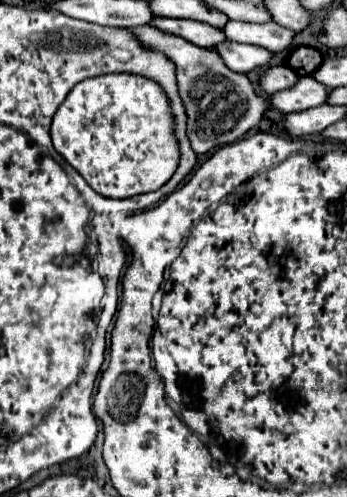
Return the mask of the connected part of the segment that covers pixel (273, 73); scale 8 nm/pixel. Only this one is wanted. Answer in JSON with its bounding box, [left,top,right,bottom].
[258,66,298,96]

